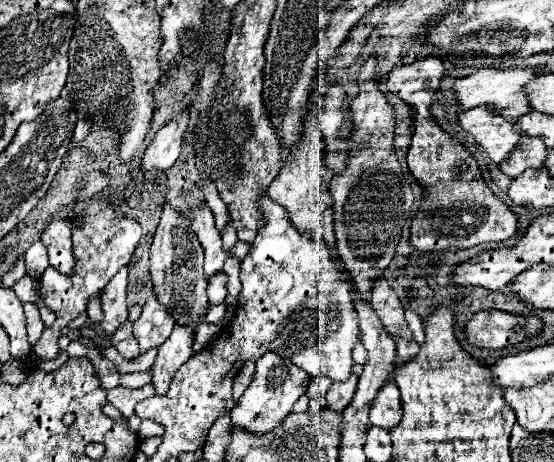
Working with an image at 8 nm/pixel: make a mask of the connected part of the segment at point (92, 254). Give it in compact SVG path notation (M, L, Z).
M108 197L92 199L90 205L74 219L72 251L74 251L76 263L74 263L72 273L66 275L54 267L46 267L46 271L40 275L40 297L44 305L50 311L54 311L56 321L50 329L44 329L40 341L32 347L36 357L52 359L58 355L56 341L60 337L60 329L64 329L72 319L84 313L88 299L100 293L122 265L130 263L130 257L134 255L140 239L142 239L140 225L134 219L118 219L116 205Z

